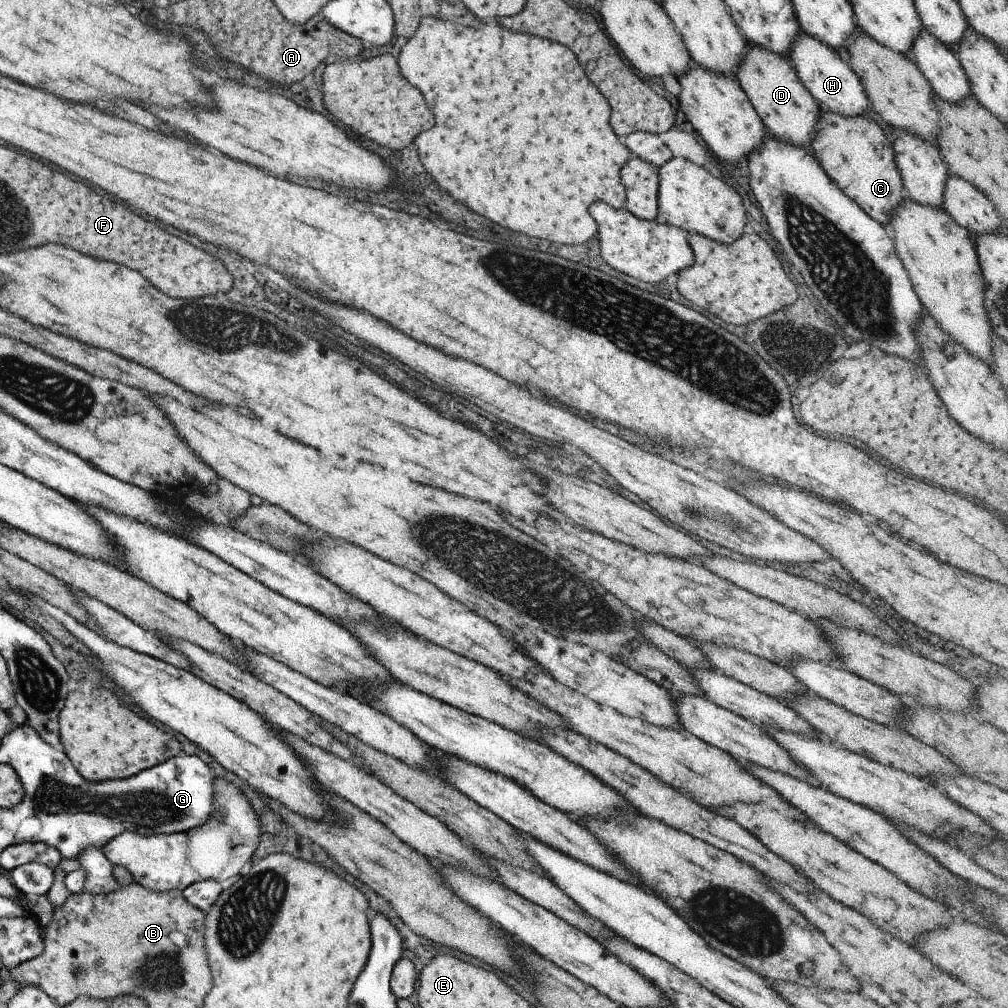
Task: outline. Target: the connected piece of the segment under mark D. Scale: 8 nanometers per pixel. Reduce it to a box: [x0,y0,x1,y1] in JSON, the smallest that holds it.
[734,44,820,148]

